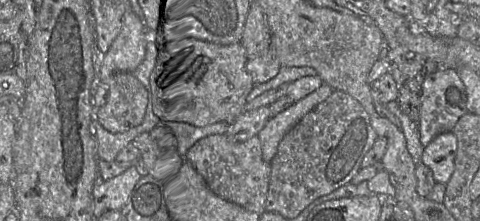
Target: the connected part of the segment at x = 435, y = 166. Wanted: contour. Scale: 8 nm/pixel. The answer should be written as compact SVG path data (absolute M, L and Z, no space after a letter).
M453 132L436 136L425 148L419 160L433 172L436 183L447 184L455 169L457 138Z

